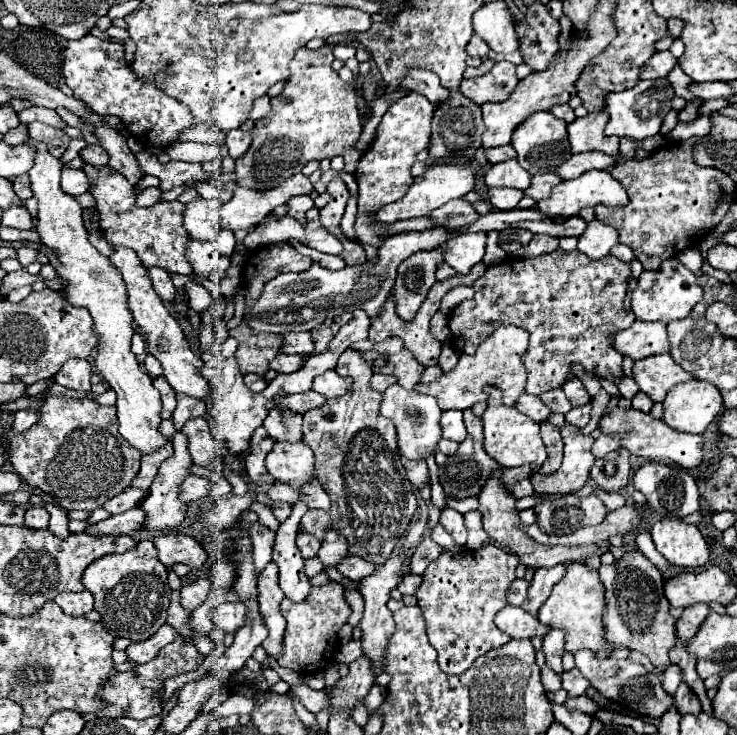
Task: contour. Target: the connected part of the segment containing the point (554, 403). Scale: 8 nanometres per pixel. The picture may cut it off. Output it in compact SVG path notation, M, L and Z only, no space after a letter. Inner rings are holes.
M550 390L550 392L544 392L542 396L542 402L552 410L552 412L560 412L560 414L566 414L572 410L568 398L564 396L562 390Z

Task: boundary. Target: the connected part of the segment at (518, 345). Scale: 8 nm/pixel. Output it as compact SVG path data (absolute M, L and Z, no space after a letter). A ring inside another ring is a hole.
M502 324L498 330L494 330L476 350L476 354L462 354L458 364L448 372L442 374L436 382L430 384L416 384L414 390L422 392L422 394L430 394L436 396L438 406L442 410L464 410L470 408L476 402L484 402L486 400L486 392L484 386L492 384L502 388L504 392L504 404L506 406L514 406L516 400L524 394L524 386L526 386L526 366L522 362L522 356L528 350L528 340L530 334L528 330L520 328L520 326L512 326L512 324Z

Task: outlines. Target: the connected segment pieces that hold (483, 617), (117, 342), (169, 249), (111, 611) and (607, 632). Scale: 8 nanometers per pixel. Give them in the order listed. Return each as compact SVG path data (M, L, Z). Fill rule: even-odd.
M486 544L480 550L468 550L462 554L444 552L438 560L434 560L426 568L426 572L422 576L422 586L418 588L416 598L418 598L418 606L422 608L422 614L426 618L428 640L436 648L438 664L446 674L462 674L472 666L472 662L478 656L510 642L508 634L504 634L502 630L498 630L494 626L494 616L498 614L500 608L504 608L508 604L506 592L508 592L508 586L516 580L516 566L518 566L516 554L508 554L494 544Z
M26 138L26 144L36 148L36 158L32 168L28 170L34 198L38 200L38 234L42 238L42 244L54 248L58 252L58 260L62 262L62 268L58 274L68 280L68 286L64 288L66 300L74 306L84 306L90 310L96 332L100 336L98 342L98 354L94 360L94 366L98 374L108 382L108 386L118 394L118 424L120 434L142 454L152 454L154 450L160 450L168 444L168 438L158 430L160 424L160 392L152 386L152 380L146 372L142 372L136 356L130 350L130 338L132 338L132 314L128 310L128 296L126 286L116 272L116 268L110 264L106 256L102 256L90 242L88 232L82 224L82 208L76 202L74 196L64 194L60 188L60 170L62 164L58 158L48 154L48 146L42 142L32 142L32 138Z
M86 163L83 170L90 178L90 194L94 196L96 210L100 214L100 232L112 246L132 248L146 268L160 266L168 272L186 276L192 274L192 266L186 258L186 242L190 236L182 226L182 202L158 202L154 206L142 208L136 204L136 188L122 174L116 174L109 166Z
M140 540L124 554L98 558L84 570L82 584L94 594L94 610L102 616L104 628L114 636L124 636L134 642L146 640L166 622L172 592L168 586L168 568L158 560L156 546L150 540ZM130 576L138 578L130 580Z
M636 546L626 548L614 564L598 568L600 580L606 586L604 638L614 646L628 646L646 654L656 668L666 668L670 664L668 650L676 642L676 618L668 614L670 602L664 596L664 578Z

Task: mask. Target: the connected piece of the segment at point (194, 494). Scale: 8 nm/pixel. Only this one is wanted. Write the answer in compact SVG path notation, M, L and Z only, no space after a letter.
M188 476L184 482L182 482L182 492L180 492L180 498L182 498L182 502L186 502L186 504L190 504L190 502L194 502L194 500L200 500L200 498L204 498L204 496L208 496L210 494L210 488L212 488L212 482L208 480L208 478L204 478L204 476Z

